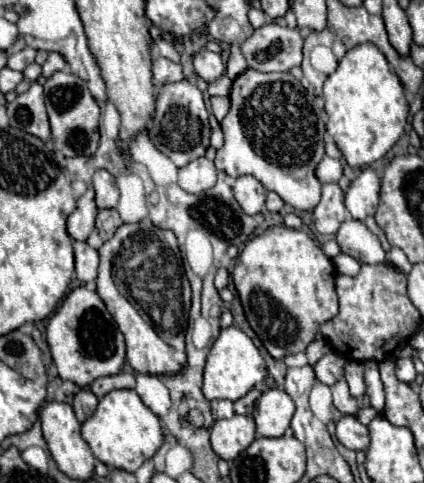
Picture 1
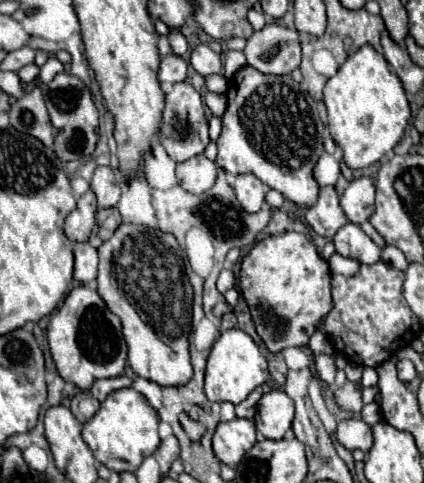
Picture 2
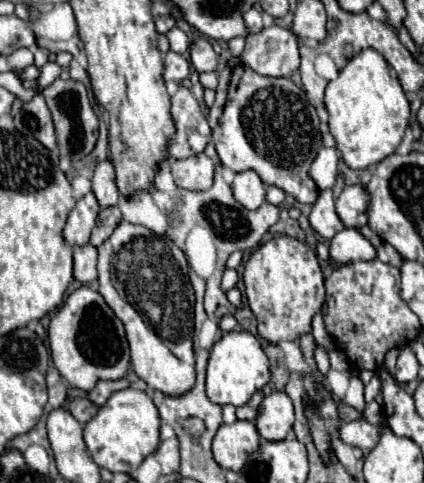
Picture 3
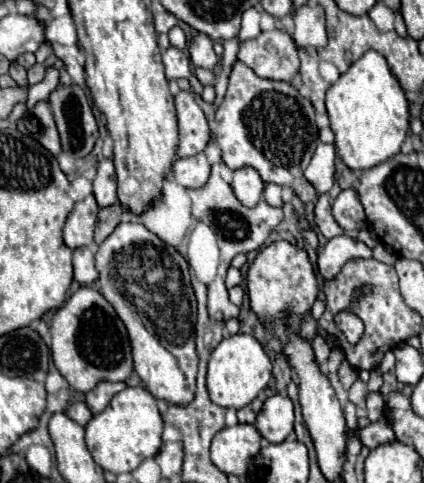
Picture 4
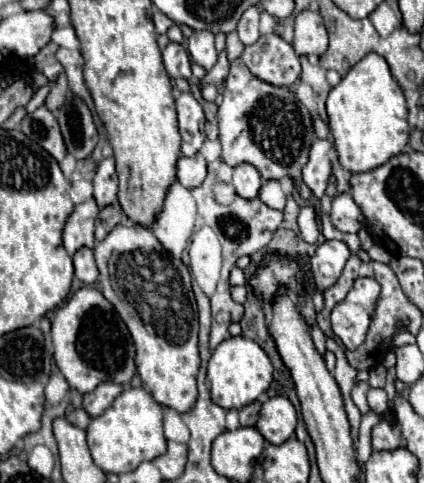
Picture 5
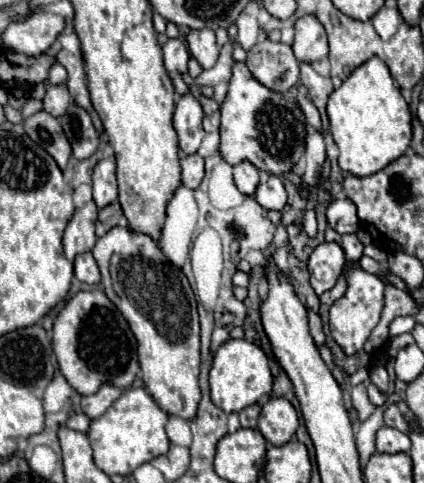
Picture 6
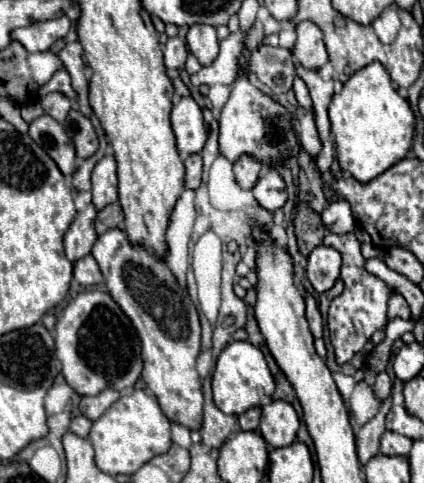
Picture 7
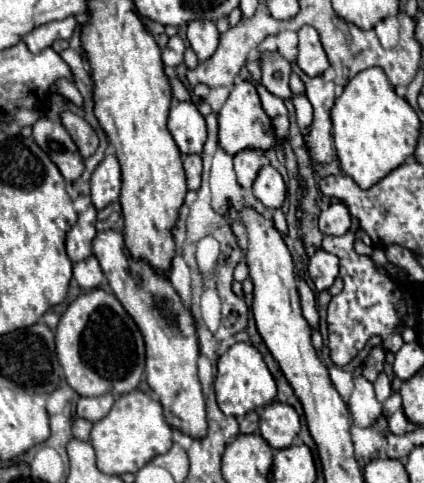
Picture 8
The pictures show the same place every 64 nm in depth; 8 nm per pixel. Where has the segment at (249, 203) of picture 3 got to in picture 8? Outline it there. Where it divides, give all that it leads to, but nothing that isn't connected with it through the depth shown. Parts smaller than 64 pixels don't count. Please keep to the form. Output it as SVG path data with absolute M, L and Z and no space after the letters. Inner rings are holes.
M246 148L244 152L238 152L234 156L234 170L238 176L238 184L242 188L250 188L258 176L258 170L262 168L264 158L262 152L256 152L254 148Z

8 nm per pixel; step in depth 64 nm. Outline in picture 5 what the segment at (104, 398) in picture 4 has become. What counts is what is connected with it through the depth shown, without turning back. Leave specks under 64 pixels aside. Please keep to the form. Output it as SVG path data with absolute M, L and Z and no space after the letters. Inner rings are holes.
M104 382L104 384L100 384L94 392L84 394L82 406L84 406L84 410L86 410L92 418L96 418L96 416L100 416L100 414L112 404L112 400L114 400L122 390L124 390L124 386L120 386L120 384Z

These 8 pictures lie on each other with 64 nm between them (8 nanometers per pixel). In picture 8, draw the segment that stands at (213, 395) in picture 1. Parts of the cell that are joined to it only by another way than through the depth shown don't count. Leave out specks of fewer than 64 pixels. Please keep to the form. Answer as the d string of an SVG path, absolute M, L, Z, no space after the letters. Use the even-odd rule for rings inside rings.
M238 342L224 356L218 360L218 374L214 380L214 390L216 390L216 400L218 406L224 414L242 418L244 414L272 402L276 398L276 382L268 370L268 366L262 360L262 354L252 346Z

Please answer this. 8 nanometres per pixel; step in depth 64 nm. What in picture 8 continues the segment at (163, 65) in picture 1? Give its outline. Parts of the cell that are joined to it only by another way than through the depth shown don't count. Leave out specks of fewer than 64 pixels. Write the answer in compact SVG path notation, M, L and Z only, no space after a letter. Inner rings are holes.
M172 36L168 46L162 50L162 60L166 66L178 66L184 60L184 42L178 36Z

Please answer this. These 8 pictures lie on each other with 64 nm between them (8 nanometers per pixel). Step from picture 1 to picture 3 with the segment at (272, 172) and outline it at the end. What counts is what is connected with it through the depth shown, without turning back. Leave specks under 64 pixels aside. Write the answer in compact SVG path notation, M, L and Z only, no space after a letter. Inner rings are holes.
M246 64L232 70L228 100L214 130L214 146L220 162L232 172L256 170L264 184L272 184L292 194L302 204L314 204L318 188L308 176L322 138L316 108L290 78L260 76Z

